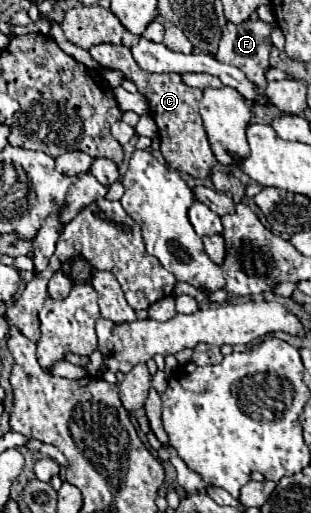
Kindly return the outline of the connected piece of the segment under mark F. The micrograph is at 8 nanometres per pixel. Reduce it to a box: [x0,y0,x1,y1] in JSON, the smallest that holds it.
[217,16,275,92]

